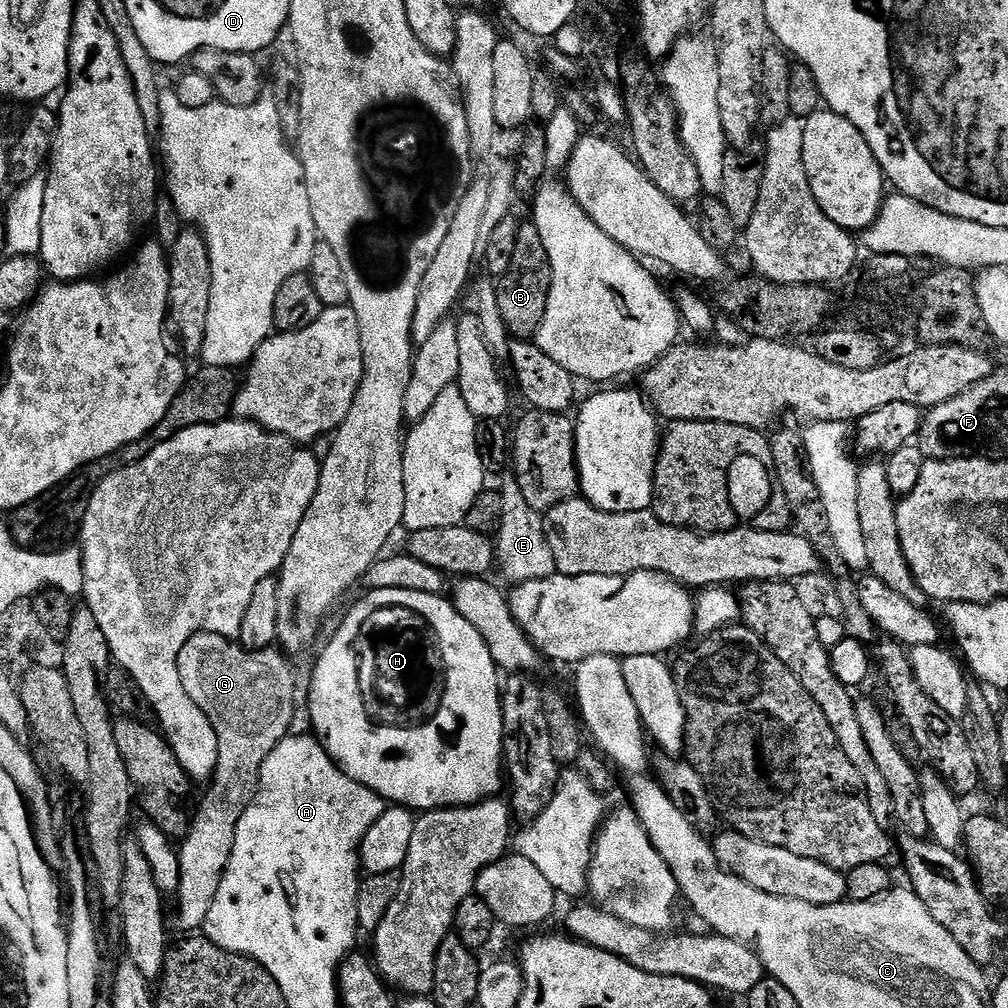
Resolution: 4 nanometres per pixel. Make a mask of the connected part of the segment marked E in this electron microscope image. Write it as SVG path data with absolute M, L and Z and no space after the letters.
M508 478L504 485L499 485L498 491L502 497L502 526L494 537L498 572L513 580L516 586L555 575L554 550L550 550L550 542L546 538L543 515L526 502L526 494L522 494L515 478Z

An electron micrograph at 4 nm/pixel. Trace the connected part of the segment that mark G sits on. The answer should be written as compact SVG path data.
M213 632L194 634L186 642L186 646L182 646L182 654L178 654L178 678L182 678L182 690L186 690L186 694L190 694L190 702L194 702L194 706L198 706L198 710L202 710L202 714L206 714L210 726L214 726L214 734L218 734L218 762L216 763L216 773L213 774L210 781L212 789L209 790L208 797L201 802L200 809L197 812L195 809L188 826L188 834L184 837L178 848L180 854L180 885L174 894L174 900L176 900L176 920L182 927L192 928L188 930L203 929L206 914L210 914L210 906L214 906L214 898L218 894L218 886L222 886L224 871L230 862L230 854L234 850L234 834L238 830L238 822L242 822L242 814L246 814L250 802L254 802L256 791L260 788L262 762L266 762L266 758L270 758L270 750L274 750L274 746L278 746L278 742L282 742L293 731L292 719L296 716L296 672L292 669L291 662L283 655L287 656L276 646L271 648L245 648L243 644L235 639L219 636Z

